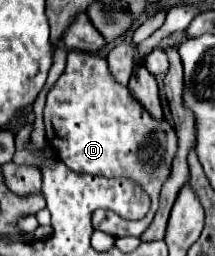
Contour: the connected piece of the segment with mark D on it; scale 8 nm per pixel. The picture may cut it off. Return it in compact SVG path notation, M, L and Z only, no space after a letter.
M72 50L66 68L54 88L48 92L44 108L46 138L56 158L78 174L98 174L106 178L126 176L136 180L152 198L152 208L140 222L120 218L113 211L97 209L92 214L94 230L102 230L114 238L140 236L152 222L158 210L158 194L170 176L172 158L178 148L178 138L168 122L156 122L130 96L126 86L120 86L108 72L108 62L100 54Z

